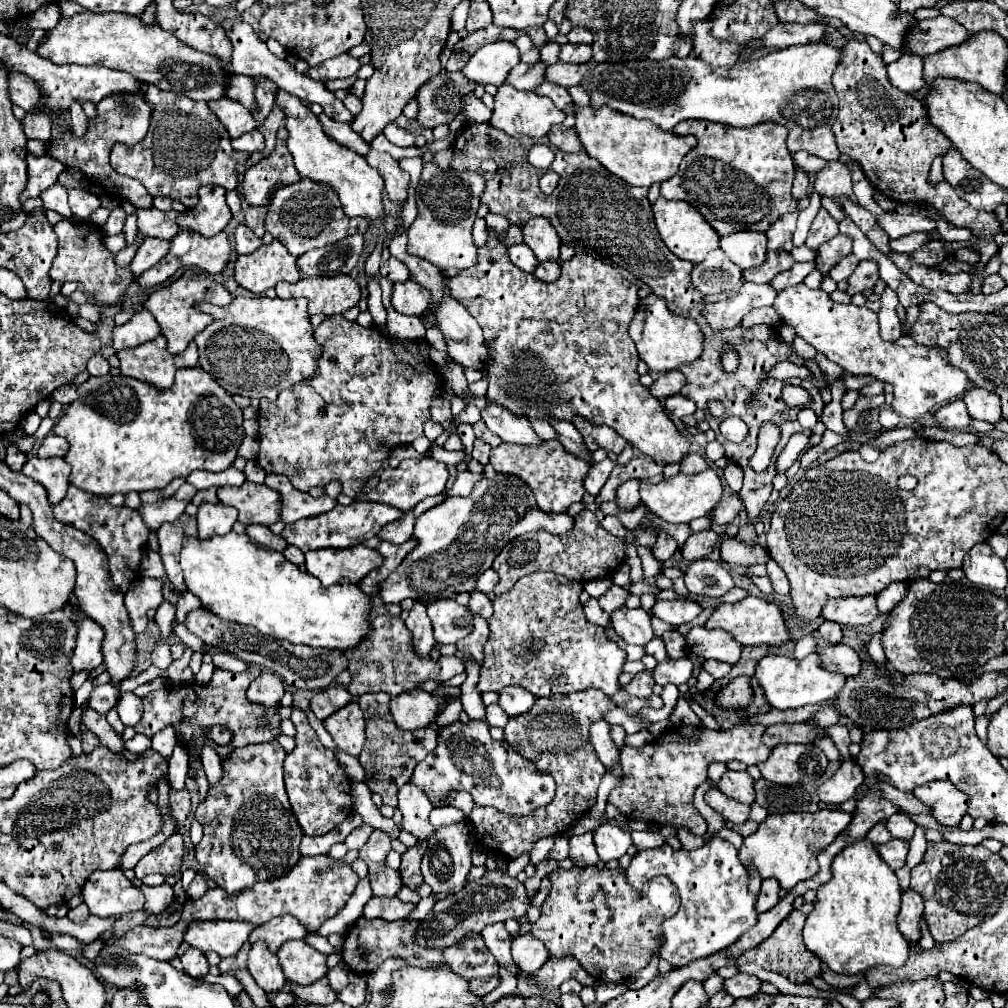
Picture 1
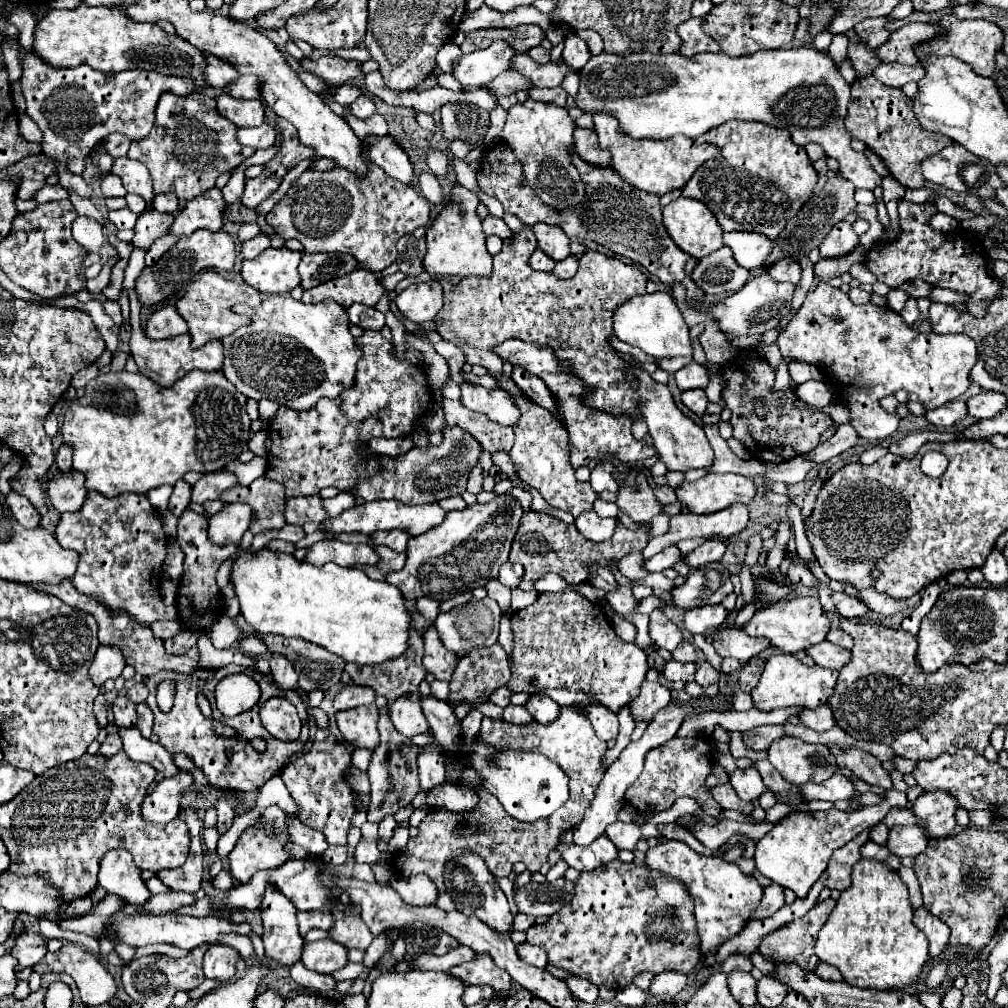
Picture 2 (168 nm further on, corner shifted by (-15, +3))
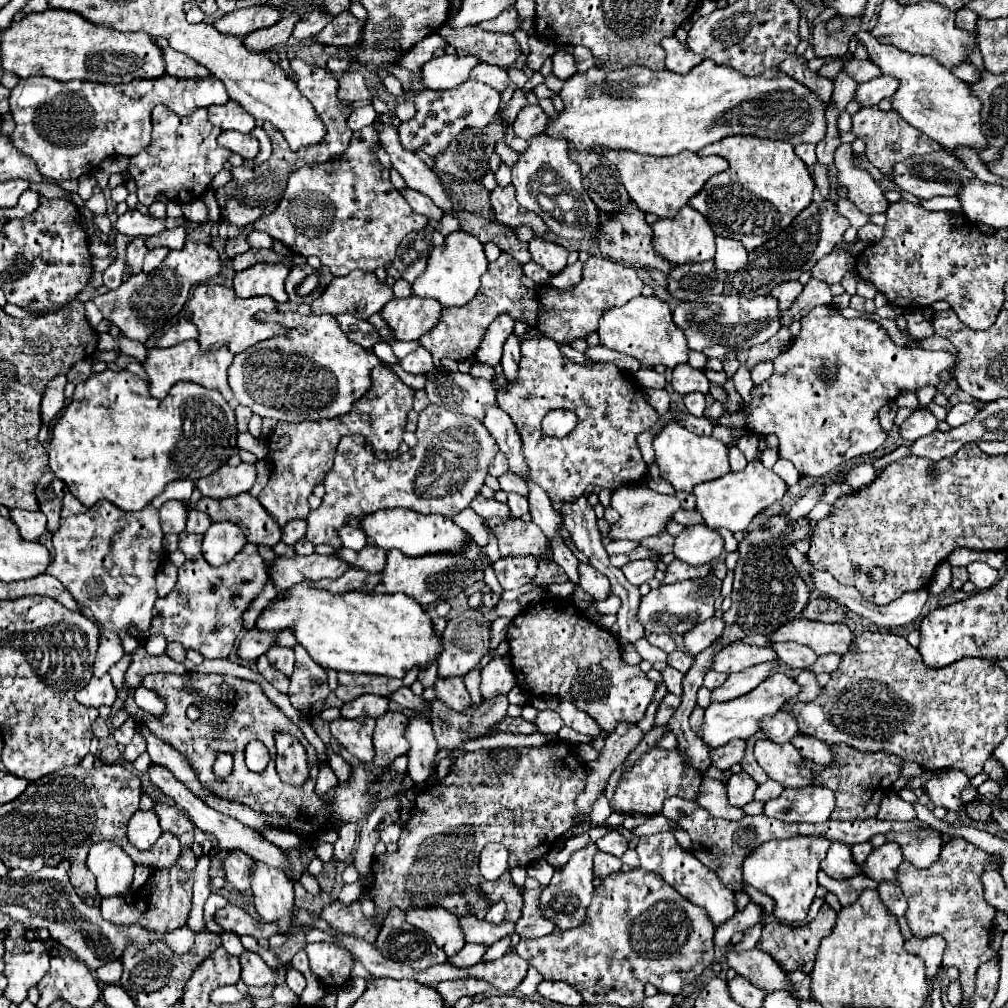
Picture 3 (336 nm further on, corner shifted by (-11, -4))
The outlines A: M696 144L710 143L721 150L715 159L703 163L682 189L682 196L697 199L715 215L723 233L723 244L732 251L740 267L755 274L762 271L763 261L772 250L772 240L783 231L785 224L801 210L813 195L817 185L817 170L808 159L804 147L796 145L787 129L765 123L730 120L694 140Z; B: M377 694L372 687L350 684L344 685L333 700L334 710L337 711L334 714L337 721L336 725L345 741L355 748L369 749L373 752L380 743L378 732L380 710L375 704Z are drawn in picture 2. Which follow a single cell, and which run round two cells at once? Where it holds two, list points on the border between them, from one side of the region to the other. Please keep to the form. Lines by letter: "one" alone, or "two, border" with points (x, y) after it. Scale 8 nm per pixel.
A: two, border (724, 232), (730, 230), (754, 231), (763, 234), (771, 240)
B: two, border (374, 702), (355, 706), (337, 712)

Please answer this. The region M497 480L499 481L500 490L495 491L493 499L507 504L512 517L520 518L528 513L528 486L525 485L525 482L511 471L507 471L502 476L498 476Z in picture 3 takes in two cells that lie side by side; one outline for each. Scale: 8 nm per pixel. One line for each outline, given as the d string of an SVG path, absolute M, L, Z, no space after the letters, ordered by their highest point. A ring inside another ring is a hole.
M507 471L506 474L498 476L497 480L499 481L500 489L504 492L513 492L521 494L521 496L527 497L528 486L525 485L525 482L518 478L516 474L513 474L511 471Z
M500 489L495 491L493 496L494 500L496 499L498 502L503 502L509 506L512 517L520 518L529 512L529 500L527 500L527 497L521 496L521 494L504 492Z

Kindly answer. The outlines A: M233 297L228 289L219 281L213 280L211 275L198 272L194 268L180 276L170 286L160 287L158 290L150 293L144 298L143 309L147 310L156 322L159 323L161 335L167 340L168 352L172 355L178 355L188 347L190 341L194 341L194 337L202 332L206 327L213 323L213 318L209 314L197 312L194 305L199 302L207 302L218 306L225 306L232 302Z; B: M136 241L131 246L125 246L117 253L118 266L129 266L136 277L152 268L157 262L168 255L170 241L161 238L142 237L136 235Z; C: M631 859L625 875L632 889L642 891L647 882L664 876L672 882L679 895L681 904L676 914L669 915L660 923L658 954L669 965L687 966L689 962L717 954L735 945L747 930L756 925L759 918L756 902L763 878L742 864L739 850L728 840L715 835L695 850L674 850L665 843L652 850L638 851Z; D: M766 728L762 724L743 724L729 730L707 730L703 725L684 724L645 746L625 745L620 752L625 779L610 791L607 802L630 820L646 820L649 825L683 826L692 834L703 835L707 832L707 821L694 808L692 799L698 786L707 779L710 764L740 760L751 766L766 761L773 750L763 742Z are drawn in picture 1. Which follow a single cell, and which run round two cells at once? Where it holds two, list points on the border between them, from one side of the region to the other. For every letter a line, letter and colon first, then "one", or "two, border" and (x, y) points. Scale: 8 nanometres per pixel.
A: one
B: two, border (143, 237), (136, 251), (129, 265)
C: one
D: one

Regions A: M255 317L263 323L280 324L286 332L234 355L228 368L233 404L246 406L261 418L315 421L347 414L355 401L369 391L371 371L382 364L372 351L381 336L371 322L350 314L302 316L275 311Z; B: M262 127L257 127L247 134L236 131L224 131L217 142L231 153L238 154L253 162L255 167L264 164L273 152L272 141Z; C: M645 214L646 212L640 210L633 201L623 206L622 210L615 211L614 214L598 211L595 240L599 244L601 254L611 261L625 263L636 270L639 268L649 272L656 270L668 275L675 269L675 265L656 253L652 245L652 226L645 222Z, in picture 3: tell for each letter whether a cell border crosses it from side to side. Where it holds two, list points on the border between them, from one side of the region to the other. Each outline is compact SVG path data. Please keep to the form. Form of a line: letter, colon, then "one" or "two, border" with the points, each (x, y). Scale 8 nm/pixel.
A: two, border (336, 317), (338, 326), (352, 341), (371, 349)
B: two, border (249, 133), (259, 144), (258, 153), (252, 160)
C: one

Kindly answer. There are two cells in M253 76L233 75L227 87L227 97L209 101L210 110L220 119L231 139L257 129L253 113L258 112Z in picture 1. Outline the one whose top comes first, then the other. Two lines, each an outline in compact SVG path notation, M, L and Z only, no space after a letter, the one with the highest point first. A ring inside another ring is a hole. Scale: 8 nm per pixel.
M233 75L230 85L227 87L227 97L240 102L250 112L258 112L259 105L256 102L255 83L253 76Z
M225 97L209 101L208 106L220 119L220 123L226 128L231 139L240 138L240 136L257 129L253 113L236 100Z

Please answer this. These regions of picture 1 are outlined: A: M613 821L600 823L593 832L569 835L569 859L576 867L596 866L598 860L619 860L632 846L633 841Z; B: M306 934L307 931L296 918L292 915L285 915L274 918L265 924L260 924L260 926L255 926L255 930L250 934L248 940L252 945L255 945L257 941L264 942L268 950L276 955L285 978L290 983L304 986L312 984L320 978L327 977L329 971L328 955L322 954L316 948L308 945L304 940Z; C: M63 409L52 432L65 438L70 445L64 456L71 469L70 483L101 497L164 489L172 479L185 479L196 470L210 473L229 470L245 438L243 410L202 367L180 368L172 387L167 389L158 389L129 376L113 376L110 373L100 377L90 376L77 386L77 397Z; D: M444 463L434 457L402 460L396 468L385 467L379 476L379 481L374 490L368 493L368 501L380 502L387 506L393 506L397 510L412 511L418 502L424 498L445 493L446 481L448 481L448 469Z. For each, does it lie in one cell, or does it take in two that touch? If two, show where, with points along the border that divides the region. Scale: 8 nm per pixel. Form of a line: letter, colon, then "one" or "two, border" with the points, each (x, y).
A: two, border (593, 832), (592, 841), (599, 859)
B: two, border (303, 939), (288, 939), (275, 954)
C: one
D: one

